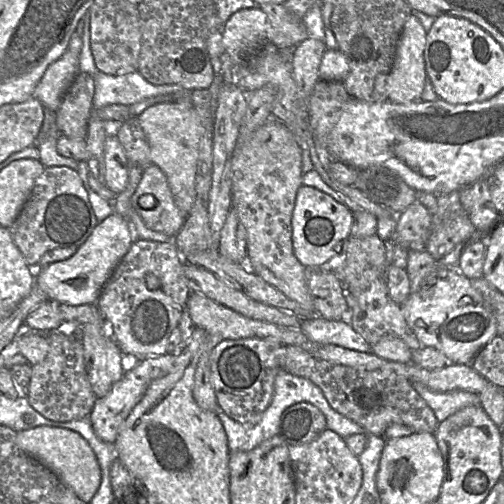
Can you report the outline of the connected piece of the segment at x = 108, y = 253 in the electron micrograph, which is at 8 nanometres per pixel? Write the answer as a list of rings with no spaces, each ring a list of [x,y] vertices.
[[[113,213],[97,223],[88,239],[78,247],[72,257],[48,266],[35,268],[35,285],[56,304],[97,303],[113,270],[126,255],[133,242],[128,219]]]

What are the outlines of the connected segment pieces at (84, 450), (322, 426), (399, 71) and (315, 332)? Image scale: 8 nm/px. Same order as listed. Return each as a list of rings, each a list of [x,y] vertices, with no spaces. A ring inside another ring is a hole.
[[[37,426],[17,432],[18,447],[54,471],[59,478],[79,497],[89,503],[101,483],[101,468],[88,442],[73,430],[51,426]]]
[[[299,402],[284,410],[279,435],[289,445],[313,441],[327,428],[323,412],[309,402]]]
[[[412,14],[398,40],[392,69],[387,78],[386,89],[391,102],[409,103],[421,99],[428,78],[424,61],[426,35],[422,24]]]
[[[321,316],[300,319],[302,332],[314,343],[335,344],[359,352],[367,352],[371,349],[371,345],[347,320],[326,320]]]

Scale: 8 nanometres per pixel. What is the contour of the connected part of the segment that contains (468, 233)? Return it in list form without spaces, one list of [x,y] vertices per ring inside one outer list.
[[[458,191],[450,192],[438,198],[435,198],[434,194],[421,192],[417,194],[419,196],[418,201],[427,208],[431,216],[430,234],[425,251],[436,260],[443,258],[456,245],[465,242],[477,231],[461,205]]]

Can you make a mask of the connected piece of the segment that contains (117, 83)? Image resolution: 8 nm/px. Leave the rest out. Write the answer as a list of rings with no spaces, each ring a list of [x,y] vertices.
[[[98,71],[93,78],[95,109],[114,104],[127,105],[131,115],[138,117],[146,108],[157,103],[191,101],[192,90],[185,90],[178,84],[152,84],[139,71],[120,76]]]

